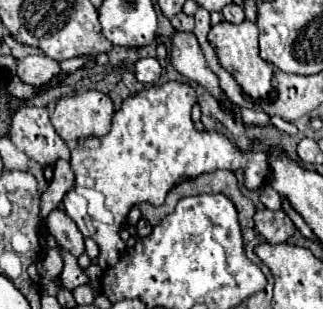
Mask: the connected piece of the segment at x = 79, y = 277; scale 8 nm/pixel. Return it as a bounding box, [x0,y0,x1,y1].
[60,249,90,289]

